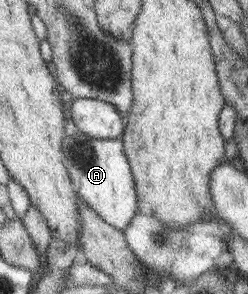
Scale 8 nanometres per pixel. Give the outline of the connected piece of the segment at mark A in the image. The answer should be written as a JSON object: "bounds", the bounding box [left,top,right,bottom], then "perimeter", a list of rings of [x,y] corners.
{"bounds":[64,132,137,232],"perimeter":[[[77,132],[64,140],[64,153],[66,165],[79,198],[95,213],[118,230],[123,232],[132,220],[137,216],[137,194],[135,183],[127,163],[124,147],[119,140],[103,140],[89,137],[84,133]]]}

